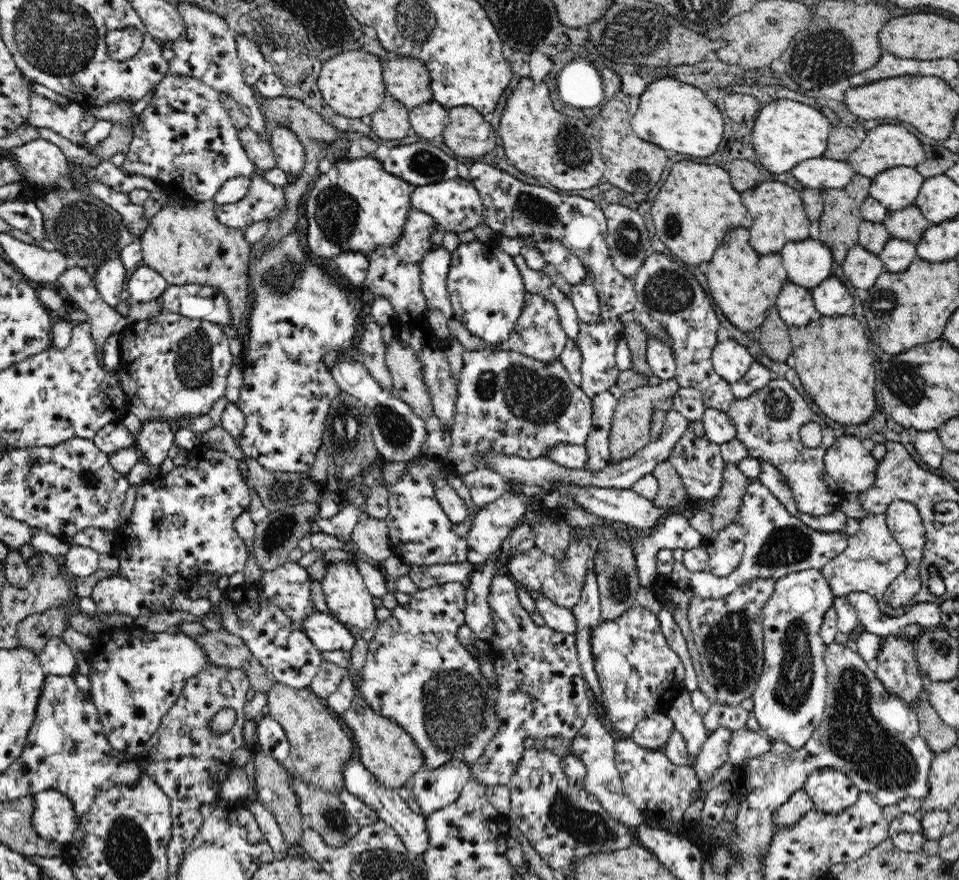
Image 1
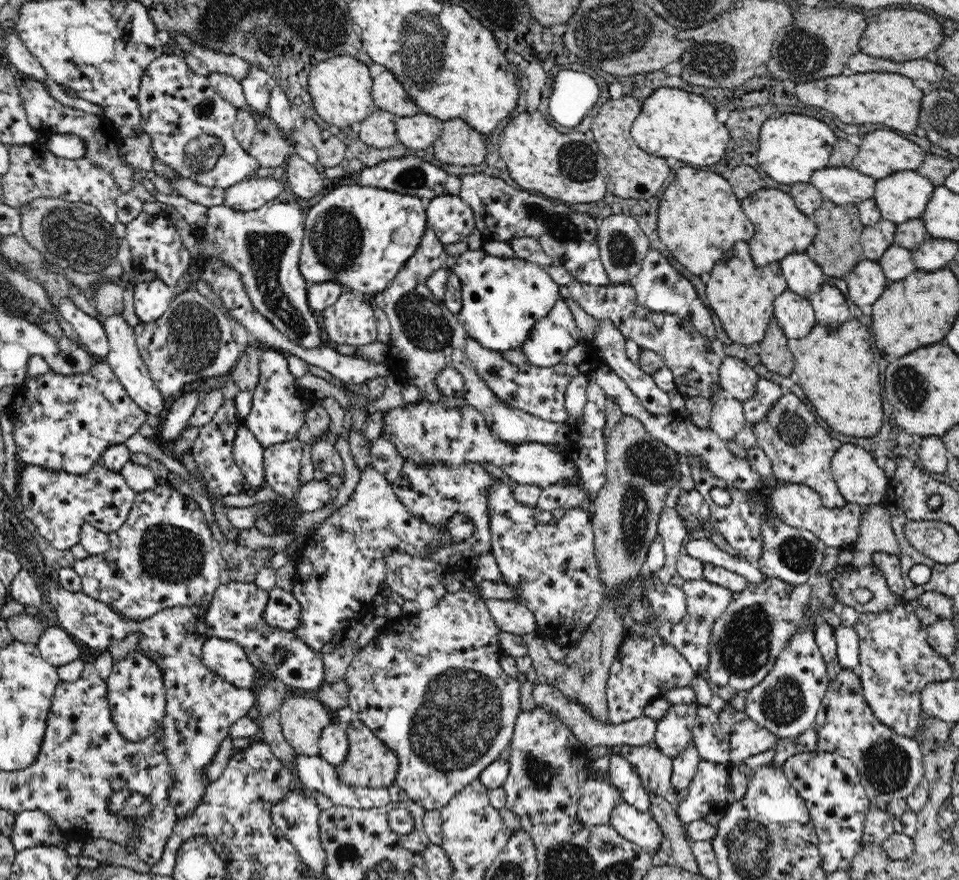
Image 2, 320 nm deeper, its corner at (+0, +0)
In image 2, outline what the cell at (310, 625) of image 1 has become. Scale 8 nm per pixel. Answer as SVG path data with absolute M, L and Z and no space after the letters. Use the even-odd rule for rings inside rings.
M275 586L268 591L268 602L264 606L262 619L268 627L294 630L300 622L300 603L291 592Z

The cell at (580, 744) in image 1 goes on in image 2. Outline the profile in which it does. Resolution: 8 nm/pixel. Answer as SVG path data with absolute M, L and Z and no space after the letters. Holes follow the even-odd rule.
M587 779L577 806L578 821L588 827L600 827L609 822L612 806L622 801L614 785L598 779Z

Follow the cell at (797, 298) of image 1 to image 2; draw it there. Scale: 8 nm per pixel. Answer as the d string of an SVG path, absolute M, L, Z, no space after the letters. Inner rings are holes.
M786 289L773 305L773 316L789 339L804 338L818 322L809 299Z

